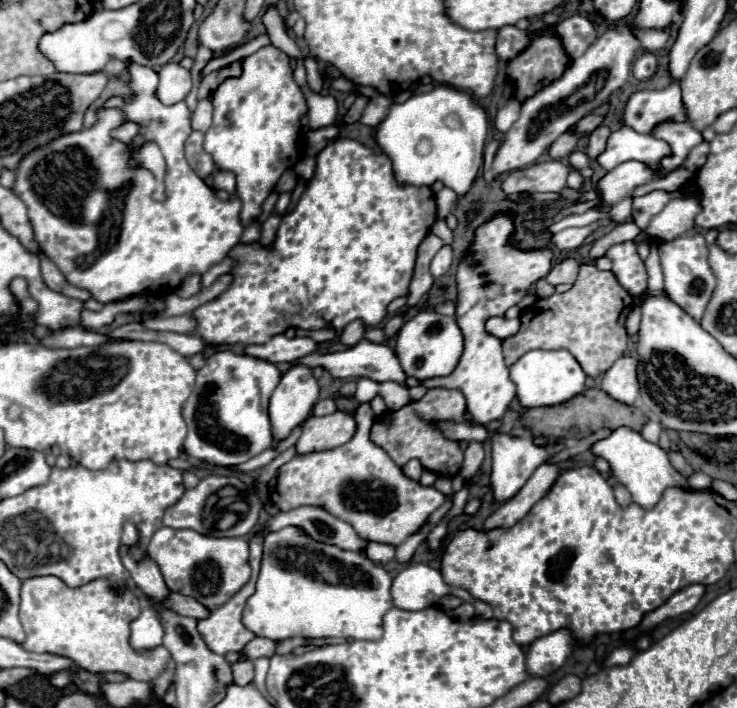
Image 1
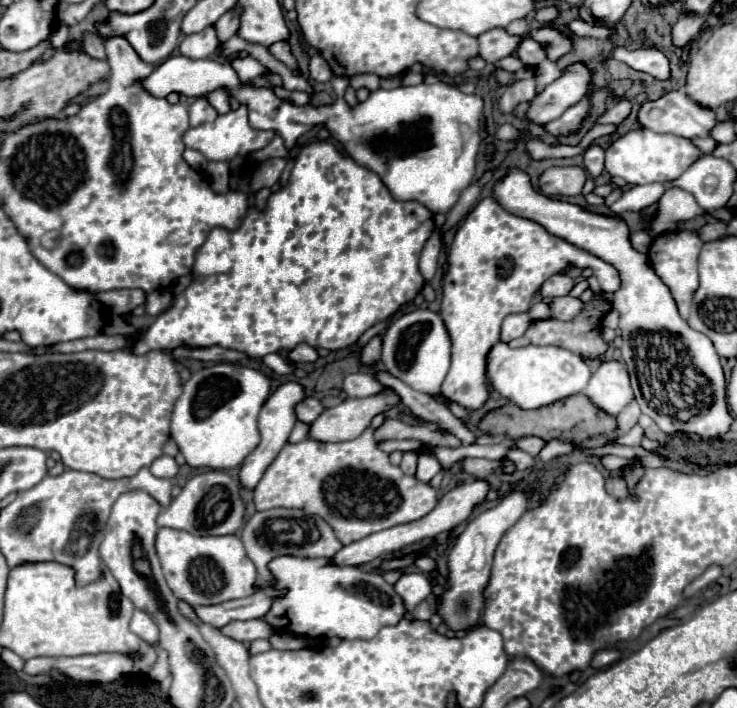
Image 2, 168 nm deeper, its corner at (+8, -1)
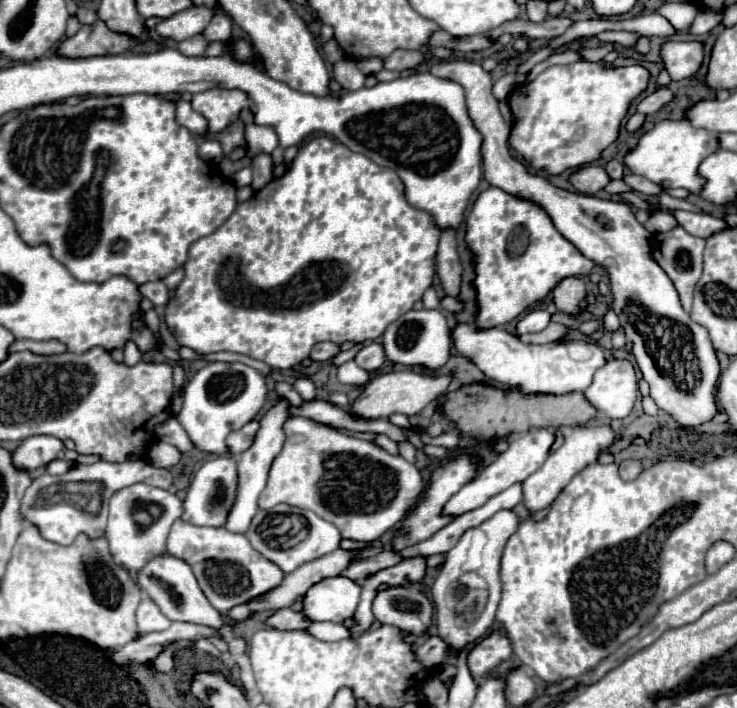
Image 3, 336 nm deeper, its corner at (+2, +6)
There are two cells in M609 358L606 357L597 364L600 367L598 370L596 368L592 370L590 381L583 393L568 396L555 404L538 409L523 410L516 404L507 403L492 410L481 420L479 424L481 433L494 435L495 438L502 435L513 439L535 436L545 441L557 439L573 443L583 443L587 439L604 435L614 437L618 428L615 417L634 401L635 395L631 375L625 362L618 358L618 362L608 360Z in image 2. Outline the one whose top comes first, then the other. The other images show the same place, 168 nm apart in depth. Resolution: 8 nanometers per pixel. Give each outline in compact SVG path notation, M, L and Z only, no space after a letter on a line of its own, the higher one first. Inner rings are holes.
M606 357L597 364L600 367L598 370L592 370L590 381L583 393L596 406L616 417L634 401L635 395L625 362L618 358L618 362L608 360L609 358Z
M580 393L538 409L523 410L516 404L507 403L485 416L481 420L479 428L481 433L494 435L495 438L502 437L502 435L510 436L513 439L535 436L545 441L557 439L583 443L587 439L604 435L610 438L614 437L618 428L616 421L615 417L610 416L603 408L596 406L584 393Z

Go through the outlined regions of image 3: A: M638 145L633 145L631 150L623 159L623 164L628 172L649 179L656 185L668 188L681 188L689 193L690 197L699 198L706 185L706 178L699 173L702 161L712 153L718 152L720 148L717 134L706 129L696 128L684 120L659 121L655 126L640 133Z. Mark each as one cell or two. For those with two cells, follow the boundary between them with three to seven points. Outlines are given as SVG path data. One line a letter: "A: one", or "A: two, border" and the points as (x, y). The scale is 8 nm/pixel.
A: one

